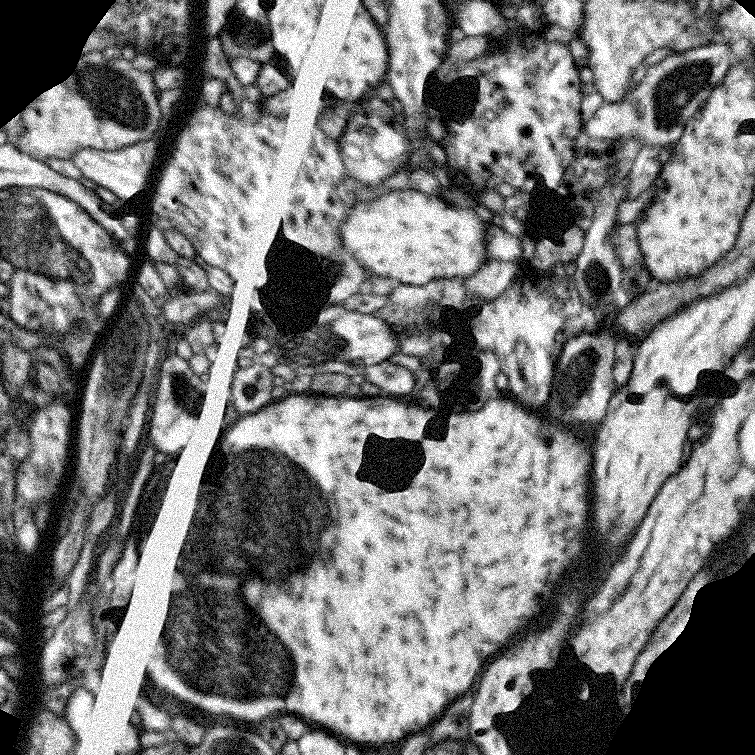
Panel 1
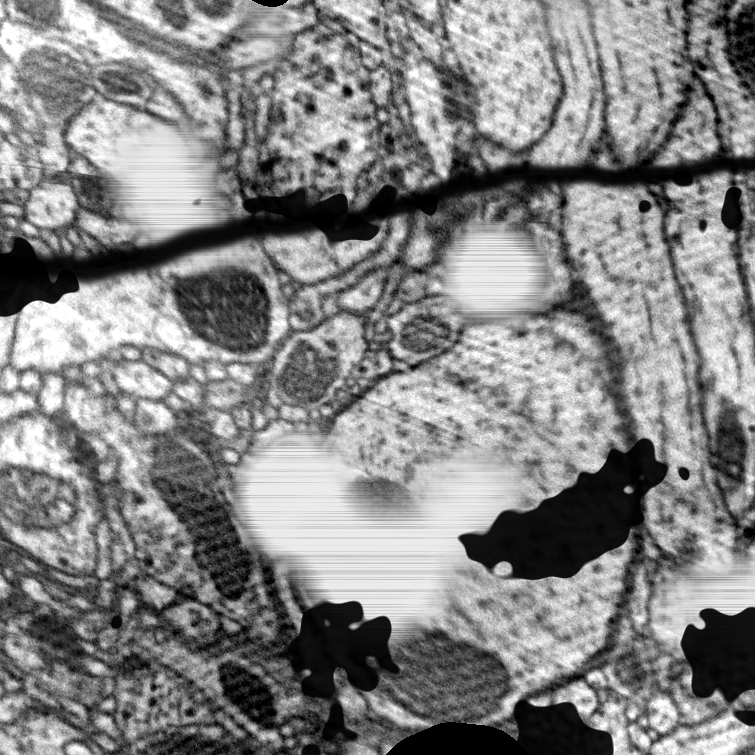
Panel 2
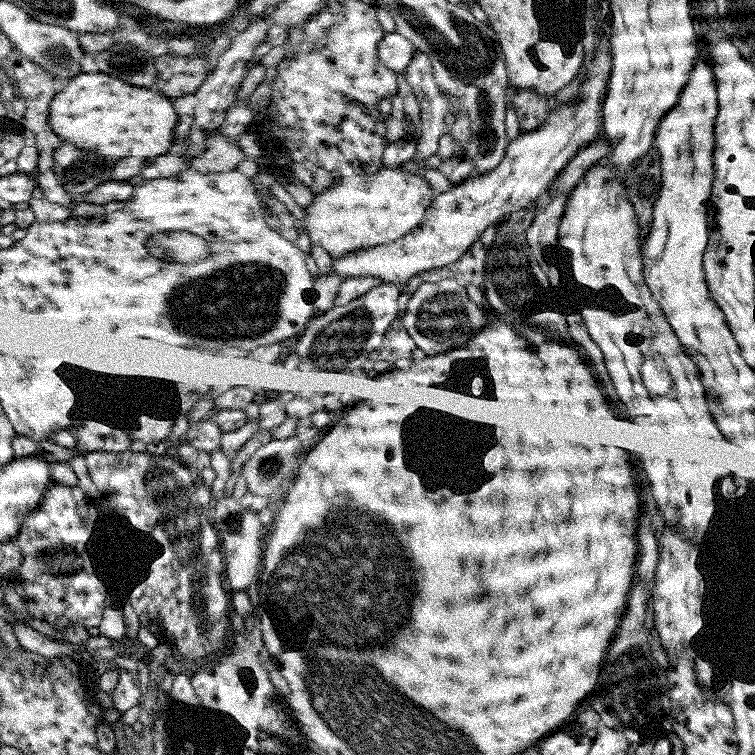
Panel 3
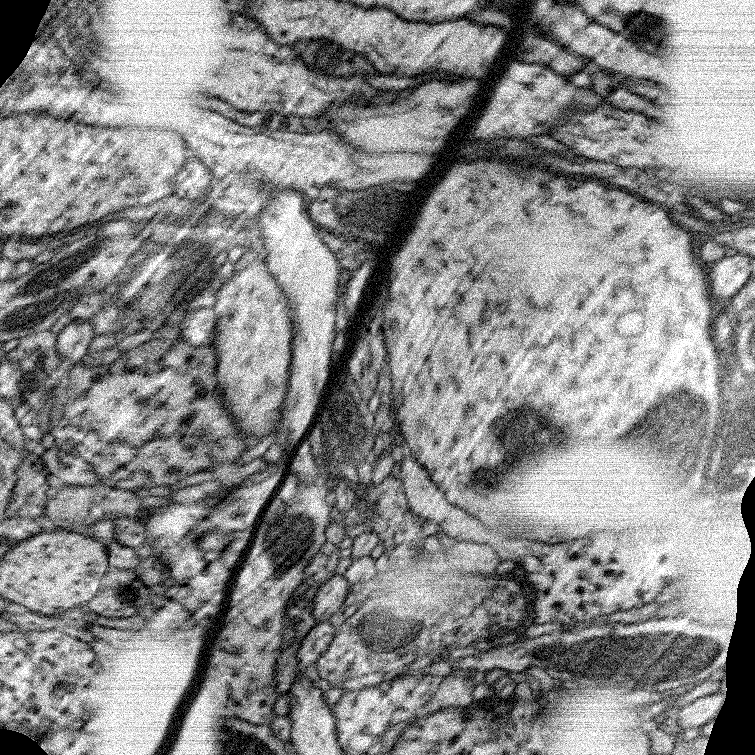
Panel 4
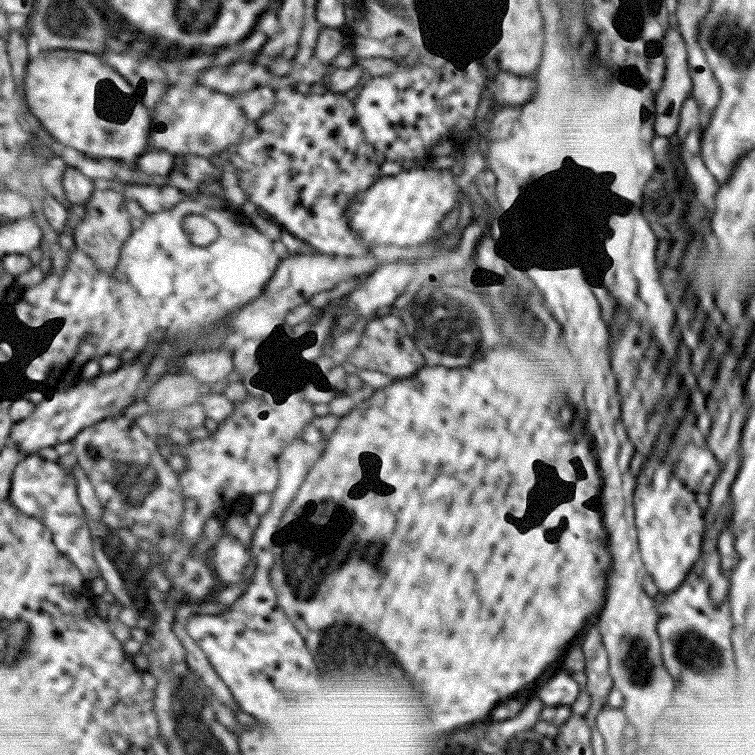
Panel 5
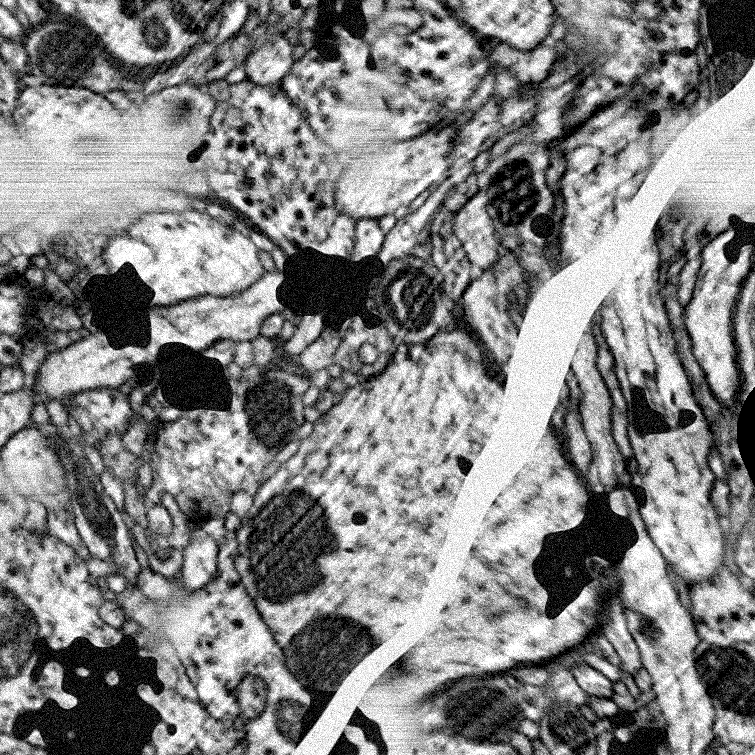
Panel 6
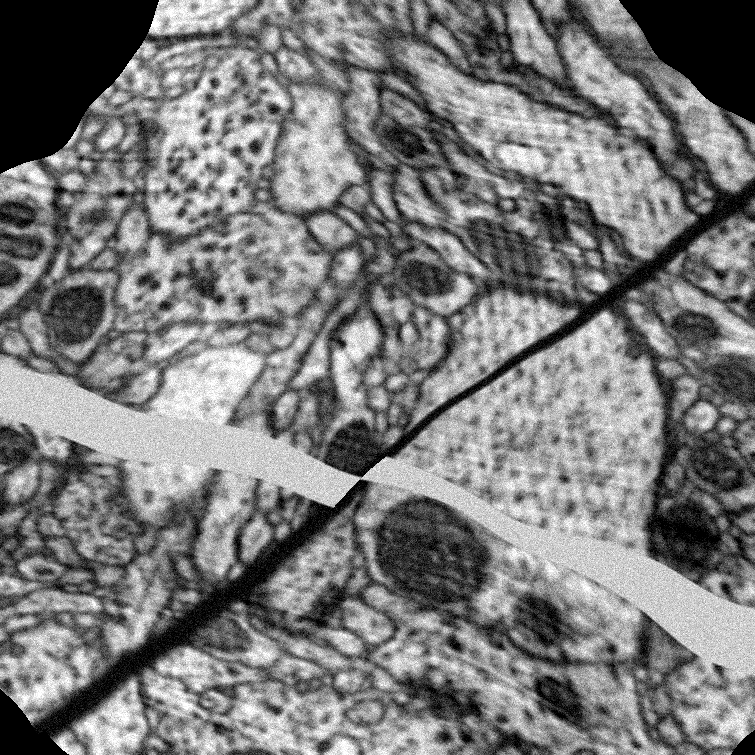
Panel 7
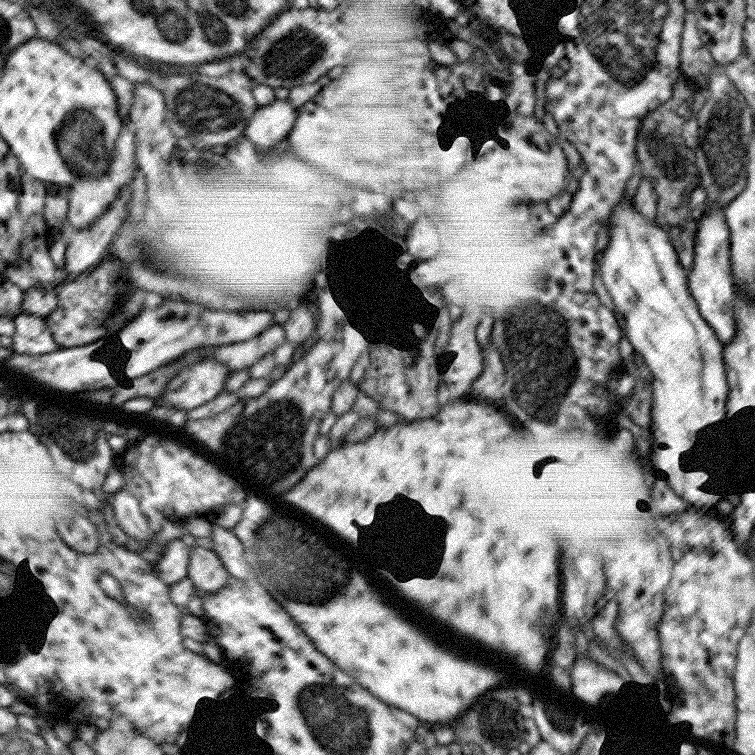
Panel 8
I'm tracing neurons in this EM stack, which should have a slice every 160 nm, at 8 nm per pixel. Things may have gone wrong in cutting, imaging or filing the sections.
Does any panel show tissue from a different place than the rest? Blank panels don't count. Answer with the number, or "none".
none

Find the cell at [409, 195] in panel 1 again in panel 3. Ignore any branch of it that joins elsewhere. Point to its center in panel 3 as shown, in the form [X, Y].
[360, 213]

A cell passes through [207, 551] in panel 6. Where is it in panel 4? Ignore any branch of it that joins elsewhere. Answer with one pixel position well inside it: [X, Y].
[468, 557]

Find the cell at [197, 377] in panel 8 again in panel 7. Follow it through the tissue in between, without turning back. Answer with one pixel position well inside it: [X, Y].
[258, 534]

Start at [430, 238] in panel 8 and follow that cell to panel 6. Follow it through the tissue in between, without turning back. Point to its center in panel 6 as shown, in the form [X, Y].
[368, 242]

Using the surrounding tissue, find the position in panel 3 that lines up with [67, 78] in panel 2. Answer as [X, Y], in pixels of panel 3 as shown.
[69, 60]

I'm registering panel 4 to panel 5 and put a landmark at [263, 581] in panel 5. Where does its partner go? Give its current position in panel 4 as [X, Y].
[507, 553]

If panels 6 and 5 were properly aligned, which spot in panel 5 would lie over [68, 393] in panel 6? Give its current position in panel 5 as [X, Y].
[75, 424]

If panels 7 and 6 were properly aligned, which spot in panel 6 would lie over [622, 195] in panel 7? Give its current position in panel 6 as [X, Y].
[660, 441]

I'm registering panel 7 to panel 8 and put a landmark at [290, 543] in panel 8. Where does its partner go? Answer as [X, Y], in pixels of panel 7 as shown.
[409, 561]

